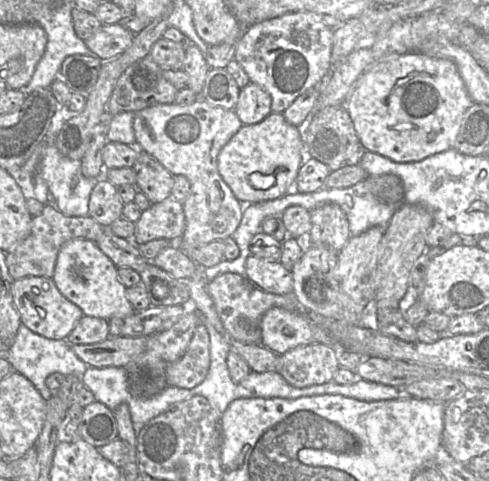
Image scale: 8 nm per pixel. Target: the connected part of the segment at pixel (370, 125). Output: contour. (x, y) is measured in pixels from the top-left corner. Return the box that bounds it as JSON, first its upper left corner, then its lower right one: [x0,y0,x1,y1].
[346,52,472,163]

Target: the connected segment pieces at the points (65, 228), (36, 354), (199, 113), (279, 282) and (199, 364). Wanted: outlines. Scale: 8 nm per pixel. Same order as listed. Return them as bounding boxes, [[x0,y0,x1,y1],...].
[[6,205,104,279],[6,324,90,401],[133,97,245,245],[245,254,292,295],[166,322,210,389]]

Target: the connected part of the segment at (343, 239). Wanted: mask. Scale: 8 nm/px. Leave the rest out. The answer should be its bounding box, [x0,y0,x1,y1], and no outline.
[309,203,350,251]

